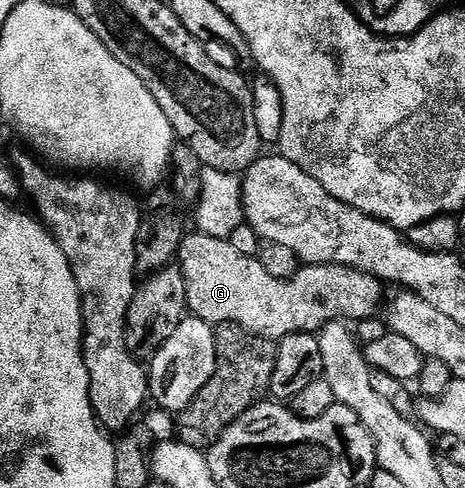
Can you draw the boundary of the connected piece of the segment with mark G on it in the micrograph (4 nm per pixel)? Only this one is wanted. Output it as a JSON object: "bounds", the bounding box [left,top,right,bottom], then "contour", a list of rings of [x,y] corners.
{"bounds":[177,231,385,343],"contour":[[[198,231],[188,232],[184,236],[177,264],[185,277],[187,307],[194,316],[207,321],[212,327],[239,325],[253,335],[267,337],[276,343],[294,333],[318,334],[319,330],[331,321],[344,323],[364,321],[366,317],[376,316],[385,301],[384,282],[372,274],[367,274],[365,270],[350,269],[340,265],[303,265],[292,277],[277,279],[269,275],[265,267],[261,267],[258,257],[241,255],[241,251],[231,246],[230,240],[205,235]]]}

